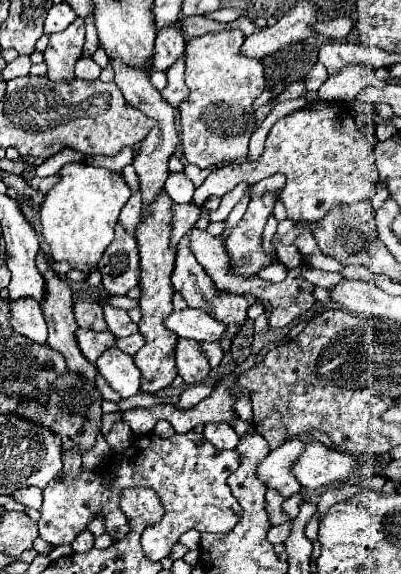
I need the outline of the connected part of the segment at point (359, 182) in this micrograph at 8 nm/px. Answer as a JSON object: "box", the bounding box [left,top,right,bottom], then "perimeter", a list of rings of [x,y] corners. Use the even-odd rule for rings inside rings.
{"box":[193,103,379,223],"perimeter":[[[311,103],[305,109],[279,119],[271,127],[259,161],[211,171],[205,183],[197,187],[193,203],[197,201],[197,205],[203,205],[211,195],[223,197],[241,181],[257,183],[259,179],[283,173],[287,183],[281,191],[281,201],[287,209],[287,217],[291,221],[315,223],[337,203],[349,205],[371,197],[379,179],[373,149],[375,145],[371,145],[365,135],[359,135],[347,105]]]}

